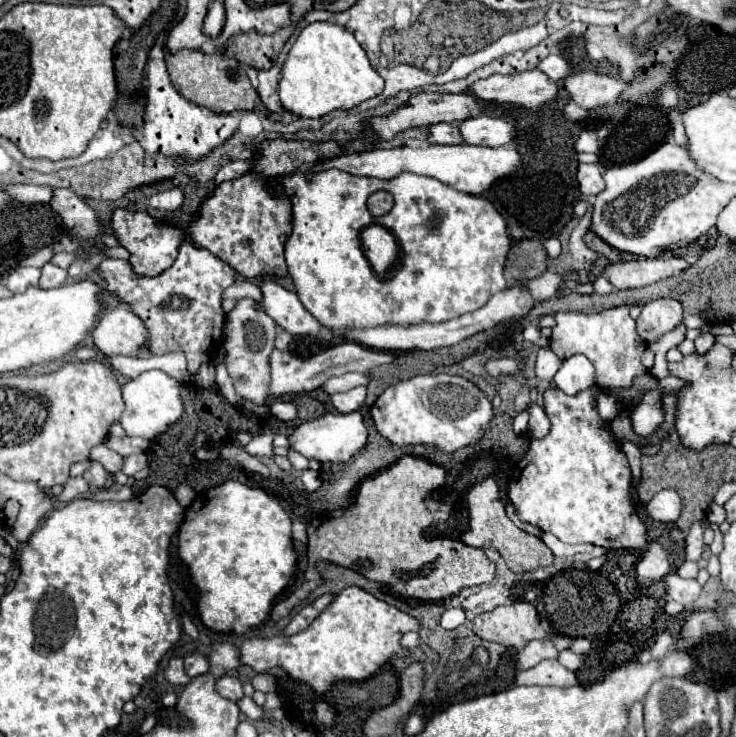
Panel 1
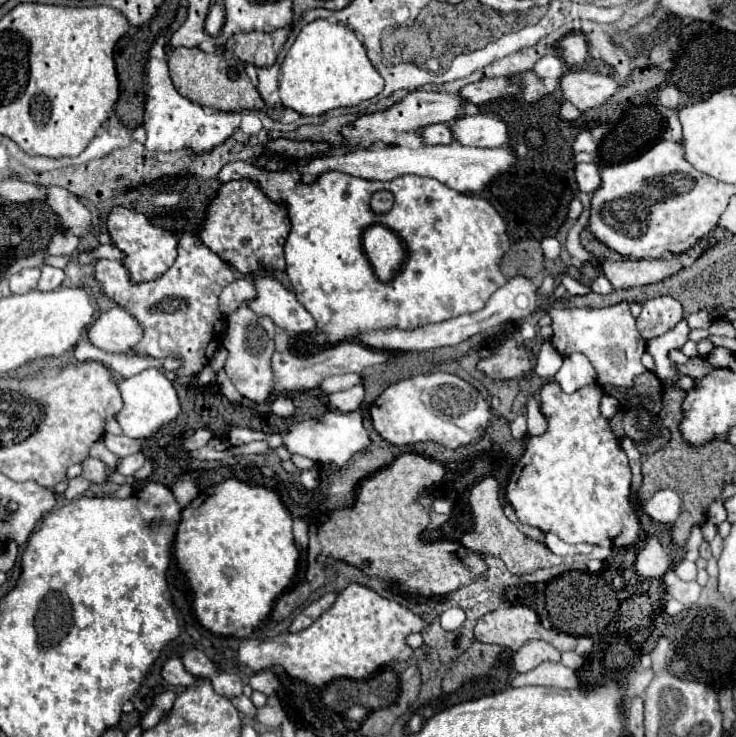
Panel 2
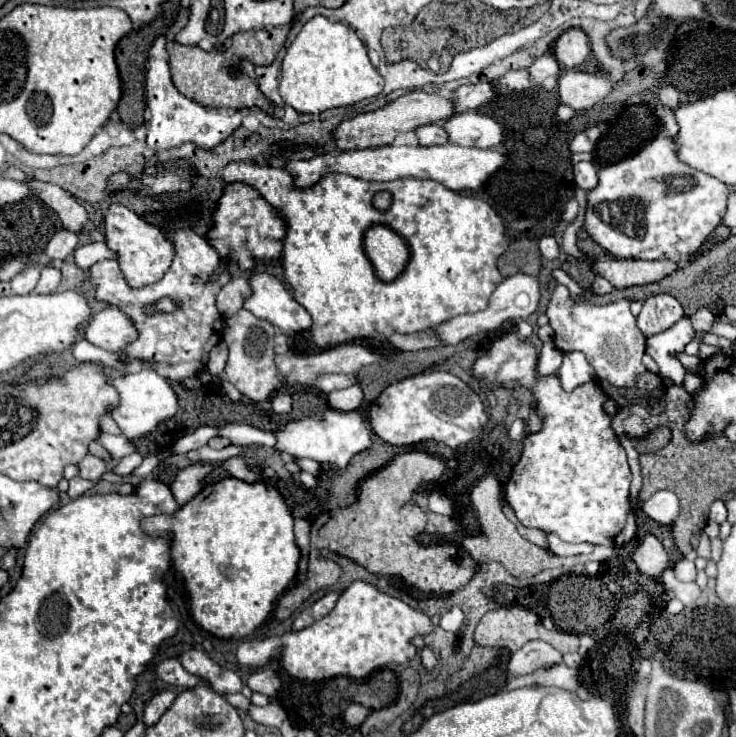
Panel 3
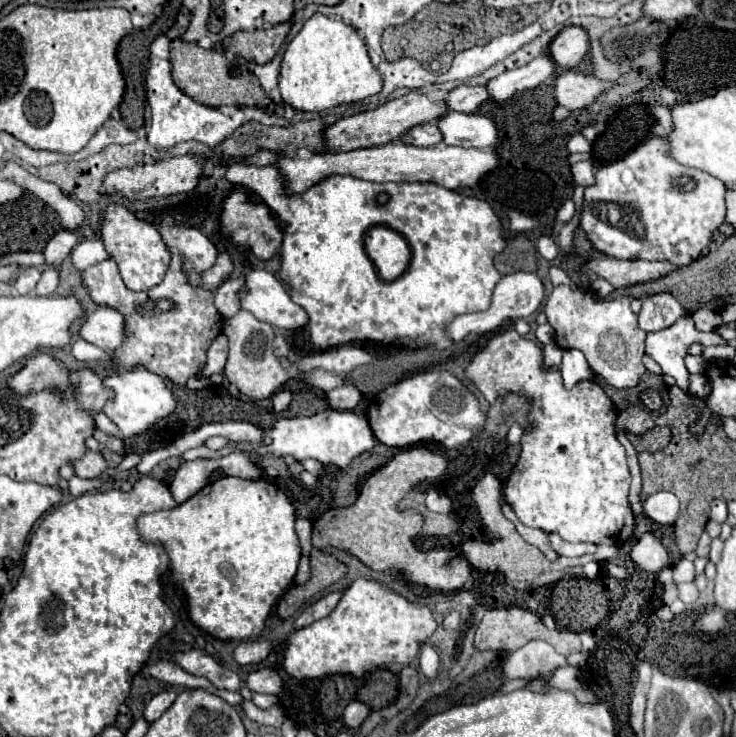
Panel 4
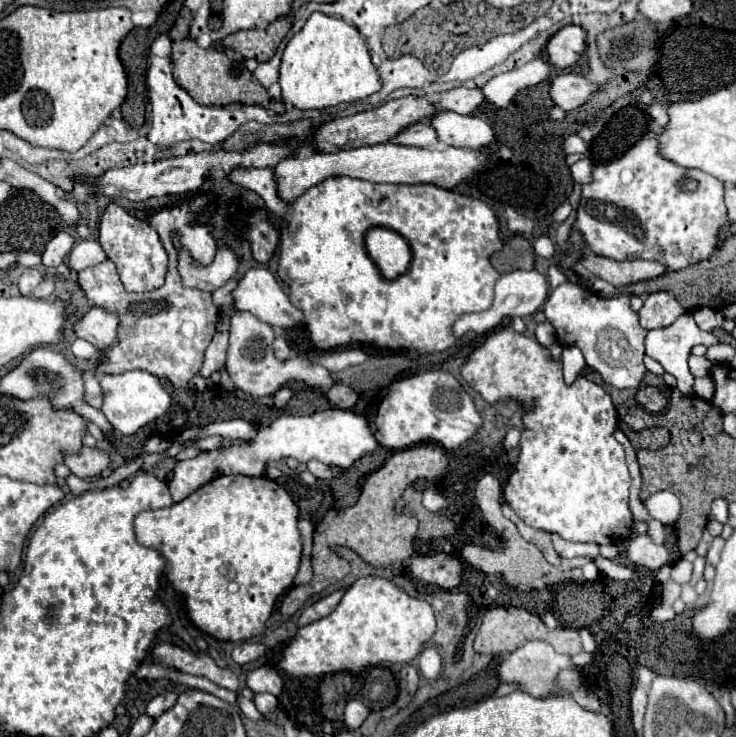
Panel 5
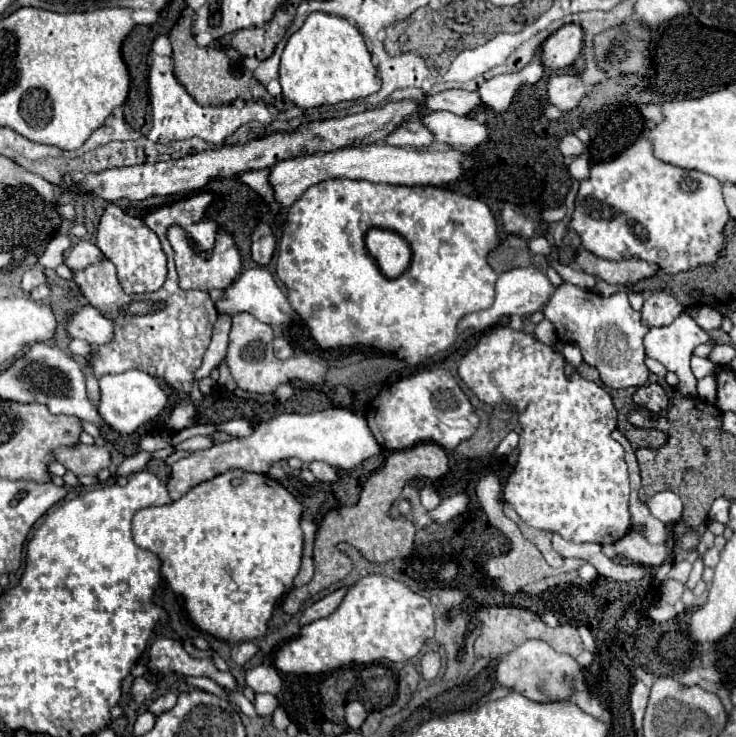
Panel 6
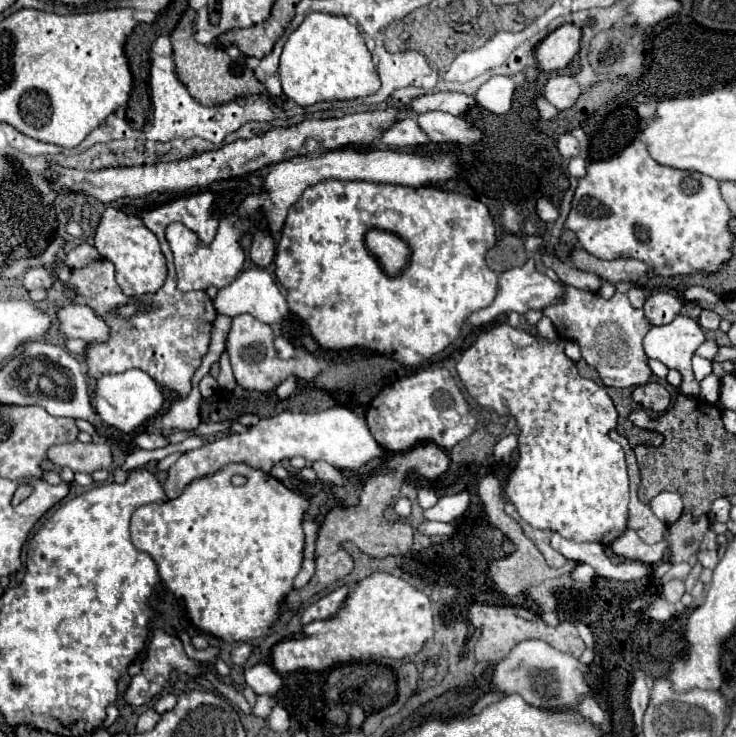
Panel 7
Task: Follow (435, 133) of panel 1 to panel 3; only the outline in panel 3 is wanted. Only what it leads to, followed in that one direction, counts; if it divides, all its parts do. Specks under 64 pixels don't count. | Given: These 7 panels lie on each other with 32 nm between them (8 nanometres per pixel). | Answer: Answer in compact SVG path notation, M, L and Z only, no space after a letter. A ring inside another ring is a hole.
M426 124L414 130L418 136L420 146L432 146L432 144L446 144L446 132L442 130L440 124Z

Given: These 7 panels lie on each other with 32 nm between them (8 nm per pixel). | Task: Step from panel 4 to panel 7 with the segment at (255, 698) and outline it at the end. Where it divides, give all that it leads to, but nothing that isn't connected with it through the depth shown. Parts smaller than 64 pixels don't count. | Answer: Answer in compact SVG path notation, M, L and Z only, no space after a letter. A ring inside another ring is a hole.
M259 695L253 707L253 714L257 717L265 718L276 704L277 701L273 696Z

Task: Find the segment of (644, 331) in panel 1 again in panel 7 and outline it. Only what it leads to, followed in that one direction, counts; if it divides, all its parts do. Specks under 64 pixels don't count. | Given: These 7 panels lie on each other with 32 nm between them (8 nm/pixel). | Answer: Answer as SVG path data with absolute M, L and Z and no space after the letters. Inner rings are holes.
M656 292L650 298L646 298L644 314L650 320L650 324L660 326L660 324L672 322L678 316L680 308L682 308L682 302L676 296L668 292Z

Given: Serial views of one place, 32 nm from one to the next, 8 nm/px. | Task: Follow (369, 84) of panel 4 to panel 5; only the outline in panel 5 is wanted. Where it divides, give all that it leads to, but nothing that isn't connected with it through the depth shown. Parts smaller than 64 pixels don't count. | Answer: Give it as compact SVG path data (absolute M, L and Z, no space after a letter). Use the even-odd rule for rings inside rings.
M314 12L304 28L290 38L282 54L280 86L284 102L300 108L328 108L340 102L362 100L382 88L378 70L370 62L370 54L360 32L342 18Z

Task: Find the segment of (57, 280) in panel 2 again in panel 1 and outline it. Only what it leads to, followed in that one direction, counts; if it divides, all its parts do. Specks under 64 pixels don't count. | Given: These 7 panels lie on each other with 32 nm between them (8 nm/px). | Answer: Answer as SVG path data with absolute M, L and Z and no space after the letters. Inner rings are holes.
M52 264L42 266L40 288L58 288L64 282L66 282L66 270L62 270L58 266L52 266Z

